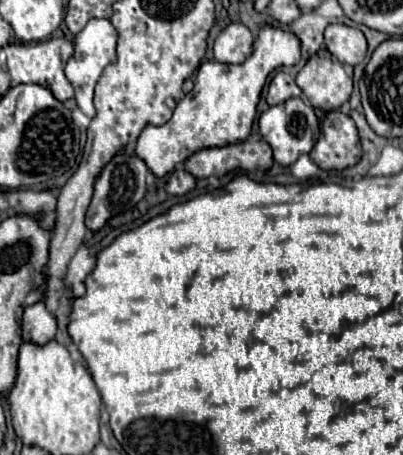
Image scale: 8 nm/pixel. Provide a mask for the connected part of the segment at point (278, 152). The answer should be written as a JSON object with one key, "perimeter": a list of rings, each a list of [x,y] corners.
{"perimeter":[[[291,98],[287,106],[289,106],[289,110],[285,110],[285,104],[271,106],[259,118],[261,136],[265,142],[269,142],[269,146],[273,148],[273,160],[279,162],[281,166],[289,166],[301,154],[309,154],[319,138],[319,120],[317,120],[313,108],[307,106],[301,98]]]}

